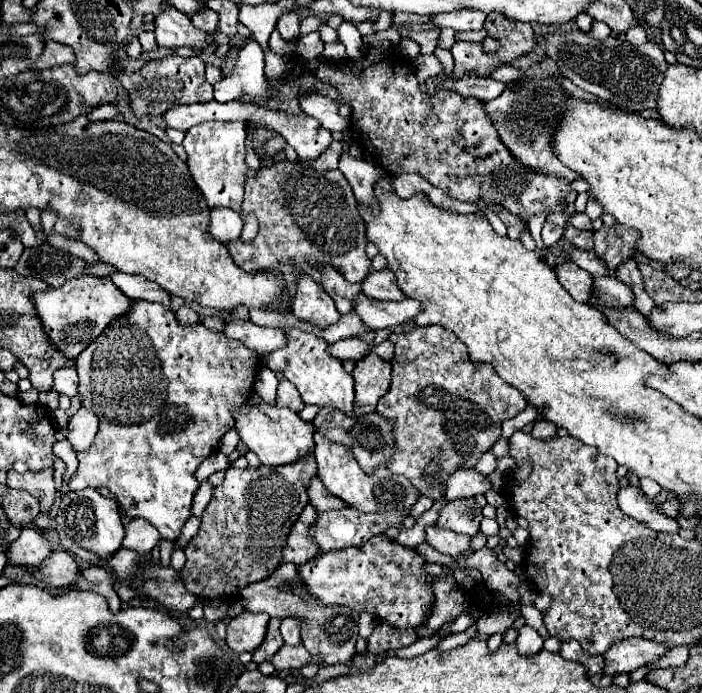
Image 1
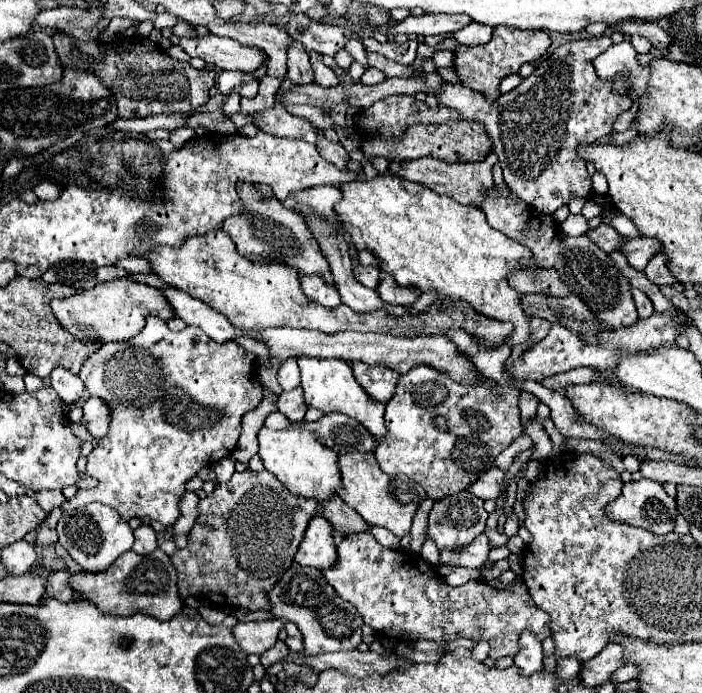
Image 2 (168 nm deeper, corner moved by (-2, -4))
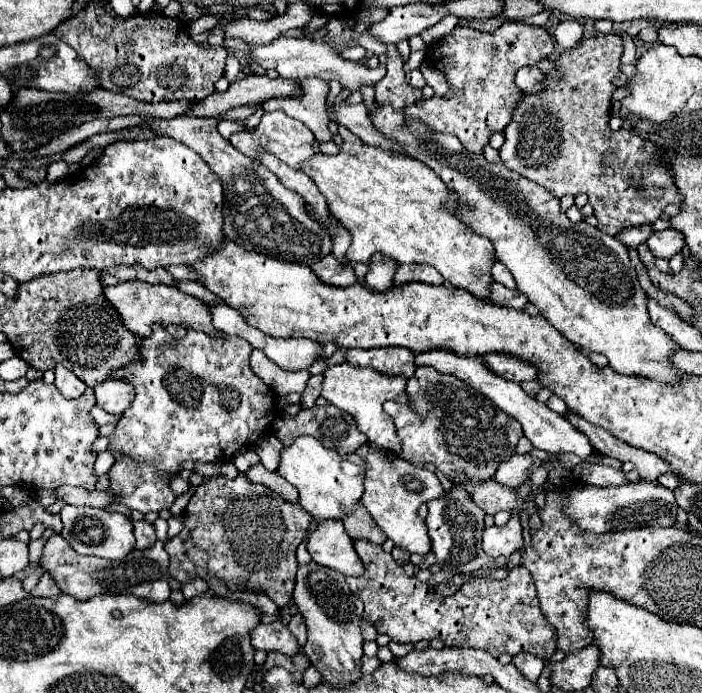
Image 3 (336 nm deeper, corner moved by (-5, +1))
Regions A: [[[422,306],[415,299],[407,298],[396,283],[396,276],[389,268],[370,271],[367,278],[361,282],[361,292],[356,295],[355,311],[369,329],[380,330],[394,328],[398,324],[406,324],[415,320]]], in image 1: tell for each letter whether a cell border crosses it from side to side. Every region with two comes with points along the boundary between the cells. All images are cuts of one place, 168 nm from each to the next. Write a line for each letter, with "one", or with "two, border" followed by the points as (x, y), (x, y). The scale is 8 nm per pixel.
A: two, border (361, 292), (367, 297), (377, 300), (398, 300), (405, 297)

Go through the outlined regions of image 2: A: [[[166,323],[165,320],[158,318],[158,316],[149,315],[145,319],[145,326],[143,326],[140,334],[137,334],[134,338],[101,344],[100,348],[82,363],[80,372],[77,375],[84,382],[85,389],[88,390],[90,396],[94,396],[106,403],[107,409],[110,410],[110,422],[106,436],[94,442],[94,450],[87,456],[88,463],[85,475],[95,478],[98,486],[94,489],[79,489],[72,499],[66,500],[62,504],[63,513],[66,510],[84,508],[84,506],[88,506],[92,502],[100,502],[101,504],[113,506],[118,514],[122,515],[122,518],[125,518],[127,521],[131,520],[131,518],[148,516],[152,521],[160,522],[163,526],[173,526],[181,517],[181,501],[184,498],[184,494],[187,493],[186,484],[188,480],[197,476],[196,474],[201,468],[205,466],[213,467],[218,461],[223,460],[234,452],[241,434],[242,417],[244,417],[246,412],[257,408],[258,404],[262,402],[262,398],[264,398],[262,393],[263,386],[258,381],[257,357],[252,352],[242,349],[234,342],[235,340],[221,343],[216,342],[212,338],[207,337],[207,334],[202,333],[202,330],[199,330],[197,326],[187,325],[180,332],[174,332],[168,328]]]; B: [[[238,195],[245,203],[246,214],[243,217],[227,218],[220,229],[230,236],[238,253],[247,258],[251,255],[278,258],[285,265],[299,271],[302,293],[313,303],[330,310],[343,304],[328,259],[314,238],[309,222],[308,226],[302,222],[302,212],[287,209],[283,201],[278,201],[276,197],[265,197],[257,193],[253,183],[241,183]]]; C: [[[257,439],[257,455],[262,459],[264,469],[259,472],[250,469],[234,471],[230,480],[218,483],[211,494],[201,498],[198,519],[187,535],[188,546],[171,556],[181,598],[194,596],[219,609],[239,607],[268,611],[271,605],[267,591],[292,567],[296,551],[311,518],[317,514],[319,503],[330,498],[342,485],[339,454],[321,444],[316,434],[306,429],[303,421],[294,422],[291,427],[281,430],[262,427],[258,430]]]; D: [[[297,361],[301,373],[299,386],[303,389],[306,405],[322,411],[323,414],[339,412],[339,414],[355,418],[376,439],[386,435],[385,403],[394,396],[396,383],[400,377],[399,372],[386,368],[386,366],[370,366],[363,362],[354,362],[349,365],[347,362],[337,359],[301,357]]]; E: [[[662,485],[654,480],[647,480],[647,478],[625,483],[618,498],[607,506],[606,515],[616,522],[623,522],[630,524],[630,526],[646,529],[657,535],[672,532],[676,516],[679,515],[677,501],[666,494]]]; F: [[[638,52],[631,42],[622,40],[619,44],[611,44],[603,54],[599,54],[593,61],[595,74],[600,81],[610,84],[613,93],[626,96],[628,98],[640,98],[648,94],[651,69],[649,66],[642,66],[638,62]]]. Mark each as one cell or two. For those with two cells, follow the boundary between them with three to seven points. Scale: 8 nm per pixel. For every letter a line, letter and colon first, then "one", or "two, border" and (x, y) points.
A: one
B: two, border (300, 274), (316, 274), (324, 282), (335, 288)
C: two, border (264, 469), (271, 472), (293, 493), (304, 497), (313, 497), (318, 503)
D: two, border (351, 365), (353, 377), (363, 391), (373, 401), (384, 403)
E: one
F: one

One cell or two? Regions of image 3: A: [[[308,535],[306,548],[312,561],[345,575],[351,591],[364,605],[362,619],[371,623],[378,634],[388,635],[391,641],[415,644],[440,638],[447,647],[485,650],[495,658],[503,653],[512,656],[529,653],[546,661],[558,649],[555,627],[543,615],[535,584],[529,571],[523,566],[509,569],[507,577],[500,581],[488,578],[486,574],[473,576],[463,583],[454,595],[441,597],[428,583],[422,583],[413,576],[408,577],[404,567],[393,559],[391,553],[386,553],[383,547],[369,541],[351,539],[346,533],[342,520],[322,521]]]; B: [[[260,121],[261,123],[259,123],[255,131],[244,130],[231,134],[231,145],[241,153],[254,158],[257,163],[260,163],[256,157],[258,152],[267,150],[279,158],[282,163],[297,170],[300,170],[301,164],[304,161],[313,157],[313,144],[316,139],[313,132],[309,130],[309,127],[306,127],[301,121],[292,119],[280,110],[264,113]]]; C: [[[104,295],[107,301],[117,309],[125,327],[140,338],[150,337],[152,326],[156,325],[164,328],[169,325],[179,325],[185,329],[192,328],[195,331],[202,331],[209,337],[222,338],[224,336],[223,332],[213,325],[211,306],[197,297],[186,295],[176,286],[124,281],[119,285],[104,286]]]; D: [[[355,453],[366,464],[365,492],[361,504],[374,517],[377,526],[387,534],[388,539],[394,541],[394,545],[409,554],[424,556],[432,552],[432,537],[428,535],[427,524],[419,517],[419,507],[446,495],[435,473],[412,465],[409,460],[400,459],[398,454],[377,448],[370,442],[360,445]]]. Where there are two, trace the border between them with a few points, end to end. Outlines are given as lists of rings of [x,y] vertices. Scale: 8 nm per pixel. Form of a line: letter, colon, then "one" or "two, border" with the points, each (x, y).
A: two, border (354, 540), (354, 550), (362, 562), (363, 571), (358, 576), (348, 576), (346, 578)
B: one
C: one
D: one

